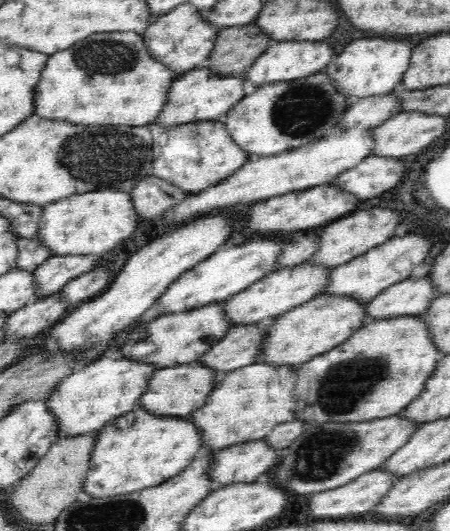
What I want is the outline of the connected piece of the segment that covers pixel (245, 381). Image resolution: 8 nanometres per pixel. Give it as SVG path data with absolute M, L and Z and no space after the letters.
M256 362L218 378L203 406L185 417L197 426L195 432L201 436L201 451L214 454L239 444L254 443L265 438L278 424L295 421L295 416L291 416L292 377L295 377L294 368L271 368Z

